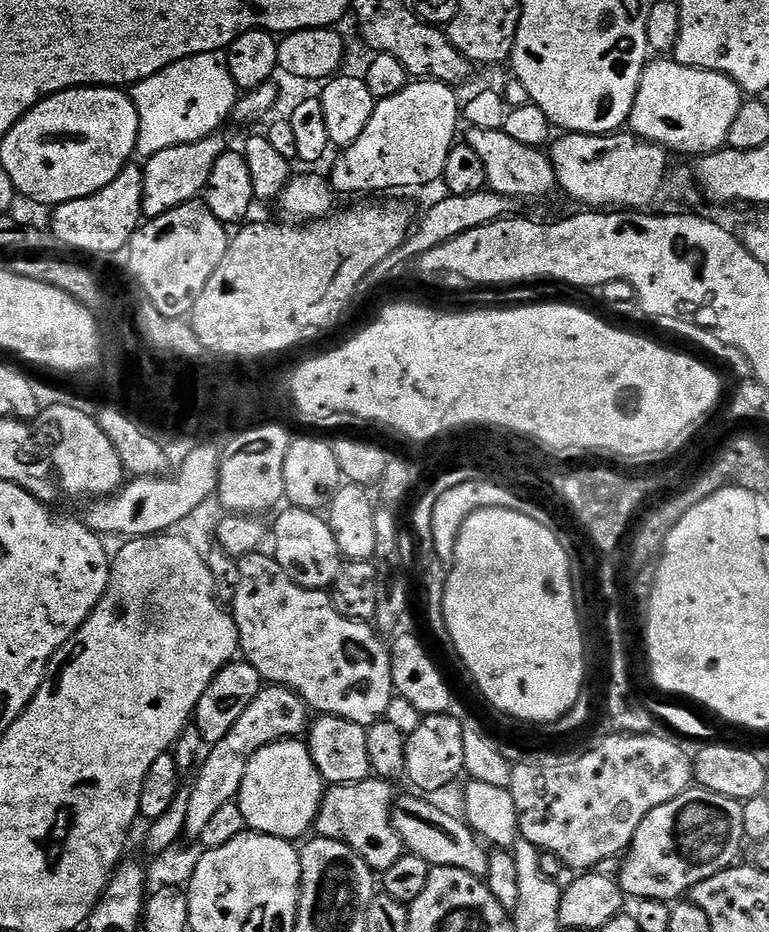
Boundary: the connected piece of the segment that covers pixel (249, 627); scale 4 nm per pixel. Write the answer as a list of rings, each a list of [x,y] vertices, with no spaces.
[[[263,551],[251,552],[241,556],[238,563],[240,565],[238,570],[238,586],[234,589],[234,603],[231,605],[230,611],[240,631],[240,652],[243,659],[247,660],[250,666],[254,666],[254,670],[258,670],[261,681],[267,682],[272,686],[291,688],[292,691],[301,696],[304,703],[316,714],[341,716],[350,722],[361,724],[362,727],[367,729],[371,724],[377,724],[378,721],[385,719],[390,710],[394,689],[392,687],[392,653],[389,645],[387,643],[383,644],[380,641],[382,639],[381,633],[371,623],[362,620],[352,620],[348,616],[343,616],[337,610],[331,595],[327,591],[319,588],[303,588],[298,586],[298,582],[291,580],[282,570],[282,566],[278,566],[276,559],[271,555],[265,554]]]

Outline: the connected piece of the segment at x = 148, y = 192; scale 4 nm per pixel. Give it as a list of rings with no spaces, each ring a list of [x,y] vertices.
[[[220,134],[207,136],[194,144],[179,144],[143,161],[144,181],[142,182],[142,210],[148,220],[158,218],[186,202],[197,199],[203,193],[206,182],[210,182],[210,170],[214,162],[226,151],[226,144]]]

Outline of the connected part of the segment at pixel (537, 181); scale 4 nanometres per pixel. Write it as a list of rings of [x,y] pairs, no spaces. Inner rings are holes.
[[[468,128],[466,134],[466,143],[477,152],[478,158],[482,158],[482,163],[486,165],[486,178],[491,191],[509,198],[521,196],[524,200],[540,200],[552,191],[557,191],[552,161],[545,153],[543,156],[540,148],[528,148],[522,142],[514,142],[514,138],[510,138],[510,134],[502,130]]]

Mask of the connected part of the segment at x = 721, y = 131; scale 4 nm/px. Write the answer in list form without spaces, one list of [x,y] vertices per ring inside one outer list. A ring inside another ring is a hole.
[[[652,58],[644,68],[638,82],[638,94],[634,98],[627,127],[641,140],[658,144],[669,153],[681,152],[684,156],[701,158],[712,152],[719,152],[728,142],[730,125],[734,122],[742,103],[742,93],[729,76],[710,70],[682,66],[675,58]]]

